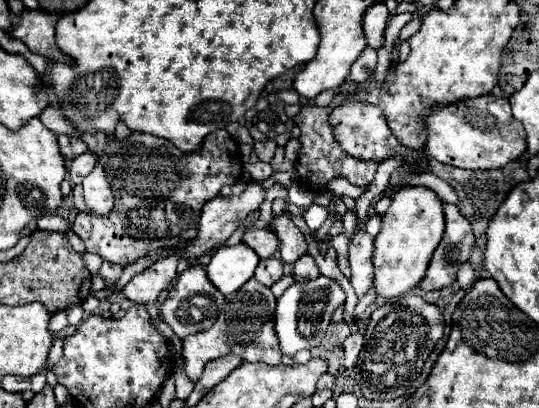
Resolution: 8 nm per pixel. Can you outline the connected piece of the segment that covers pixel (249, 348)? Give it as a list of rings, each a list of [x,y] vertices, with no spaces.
[[[250,279],[236,293],[226,295],[224,309],[208,331],[184,339],[182,355],[186,361],[186,375],[192,381],[196,381],[208,361],[228,353],[240,353],[240,357],[244,357],[250,363],[262,361],[268,365],[278,365],[280,353],[278,353],[278,337],[274,323],[276,323],[276,297],[272,295],[270,287],[260,285],[256,279]]]

